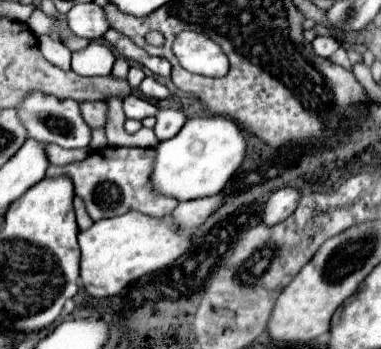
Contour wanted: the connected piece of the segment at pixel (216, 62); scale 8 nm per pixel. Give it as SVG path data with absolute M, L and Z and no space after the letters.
M180 32L172 50L188 72L200 76L224 76L228 72L228 58L222 48L200 32Z

